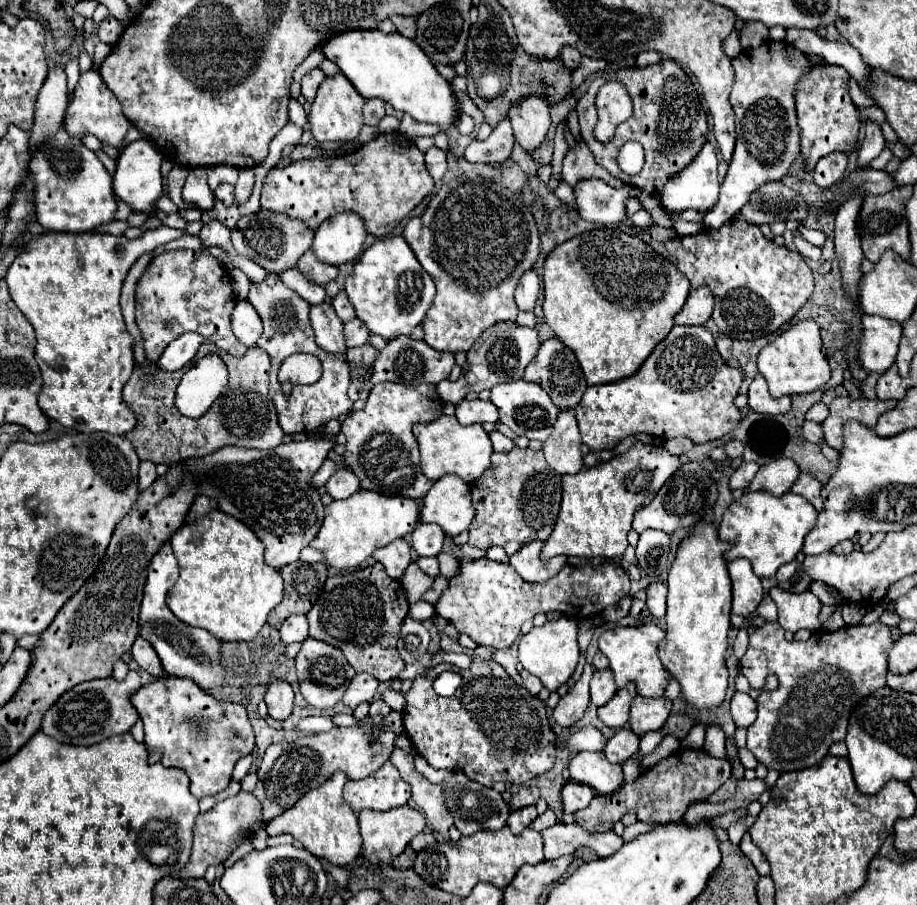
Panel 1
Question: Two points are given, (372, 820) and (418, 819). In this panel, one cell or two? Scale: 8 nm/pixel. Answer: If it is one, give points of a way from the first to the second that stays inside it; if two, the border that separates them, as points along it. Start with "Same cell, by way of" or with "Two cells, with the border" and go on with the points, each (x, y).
Same cell, by way of (390, 819)

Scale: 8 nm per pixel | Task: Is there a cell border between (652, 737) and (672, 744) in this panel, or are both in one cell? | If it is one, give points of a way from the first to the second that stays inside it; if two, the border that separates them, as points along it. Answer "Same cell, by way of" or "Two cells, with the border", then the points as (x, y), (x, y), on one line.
Two cells, with the border (641, 758), (650, 755), (659, 746), (659, 743), (661, 743), (661, 741), (664, 738)

